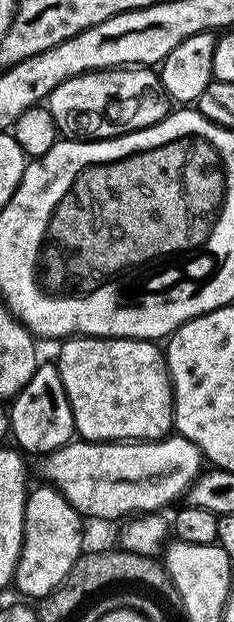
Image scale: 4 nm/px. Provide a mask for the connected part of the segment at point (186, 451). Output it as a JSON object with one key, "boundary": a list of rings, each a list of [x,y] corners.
{"boundary":[[[174,433],[165,439],[123,441],[120,443],[91,443],[71,441],[49,456],[53,484],[61,491],[79,515],[87,520],[108,519],[122,521],[127,517],[145,515],[166,509],[173,499],[181,500],[204,471],[204,456],[192,441]]]}

